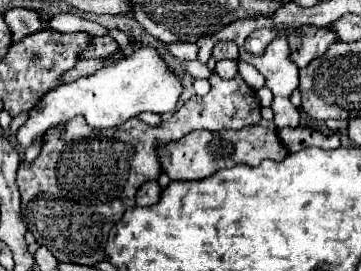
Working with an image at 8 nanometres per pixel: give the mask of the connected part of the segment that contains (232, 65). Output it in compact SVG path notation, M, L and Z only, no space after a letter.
M219 60L215 64L215 72L221 78L233 78L237 74L237 62L235 60Z

